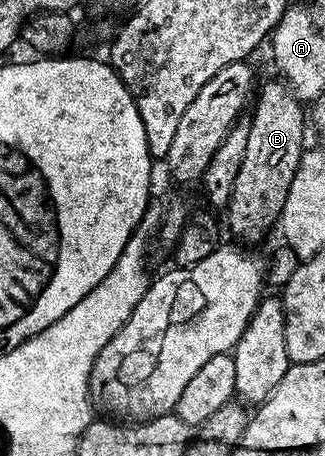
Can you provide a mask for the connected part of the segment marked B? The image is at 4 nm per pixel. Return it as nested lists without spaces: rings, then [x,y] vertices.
[[[285,81],[261,83],[253,103],[254,115],[248,118],[248,148],[244,152],[244,164],[236,175],[229,206],[225,207],[226,222],[242,244],[258,242],[279,221],[284,200],[288,200],[288,188],[292,188],[292,176],[302,159],[304,143],[302,133],[308,130],[308,114],[303,103]]]

